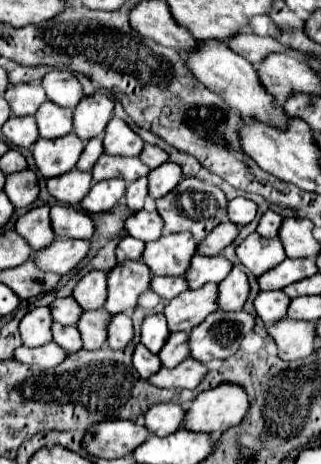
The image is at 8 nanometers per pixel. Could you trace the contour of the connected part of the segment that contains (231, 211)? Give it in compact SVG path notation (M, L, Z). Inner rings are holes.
M236 197L228 205L228 217L236 225L246 225L256 217L256 203L246 197Z

